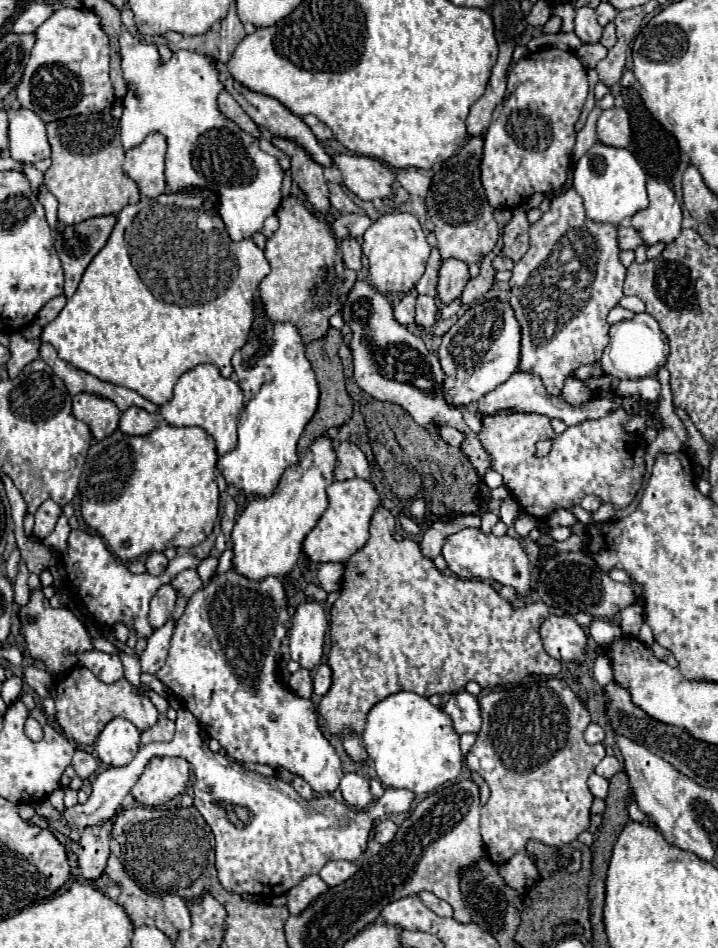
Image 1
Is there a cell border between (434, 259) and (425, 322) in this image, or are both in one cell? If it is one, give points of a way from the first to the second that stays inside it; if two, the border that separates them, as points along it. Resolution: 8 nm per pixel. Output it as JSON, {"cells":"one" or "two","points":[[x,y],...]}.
{"cells":"two","points":[[416,295],[420,296],[420,294],[427,294],[433,297],[437,297]]}

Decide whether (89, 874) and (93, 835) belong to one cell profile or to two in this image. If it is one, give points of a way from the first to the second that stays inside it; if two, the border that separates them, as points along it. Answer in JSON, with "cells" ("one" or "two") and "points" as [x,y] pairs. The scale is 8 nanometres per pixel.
{"cells":"one","points":[[89,855]]}

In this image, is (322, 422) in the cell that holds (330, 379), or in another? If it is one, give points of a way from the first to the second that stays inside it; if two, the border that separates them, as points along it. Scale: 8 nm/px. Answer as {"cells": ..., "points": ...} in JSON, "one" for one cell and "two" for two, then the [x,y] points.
{"cells":"one","points":[[331,402]]}

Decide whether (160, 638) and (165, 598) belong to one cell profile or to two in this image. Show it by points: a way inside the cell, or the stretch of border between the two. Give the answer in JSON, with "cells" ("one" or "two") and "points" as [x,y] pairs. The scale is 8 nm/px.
{"cells":"two","points":[[153,629],[161,628],[172,617]]}

